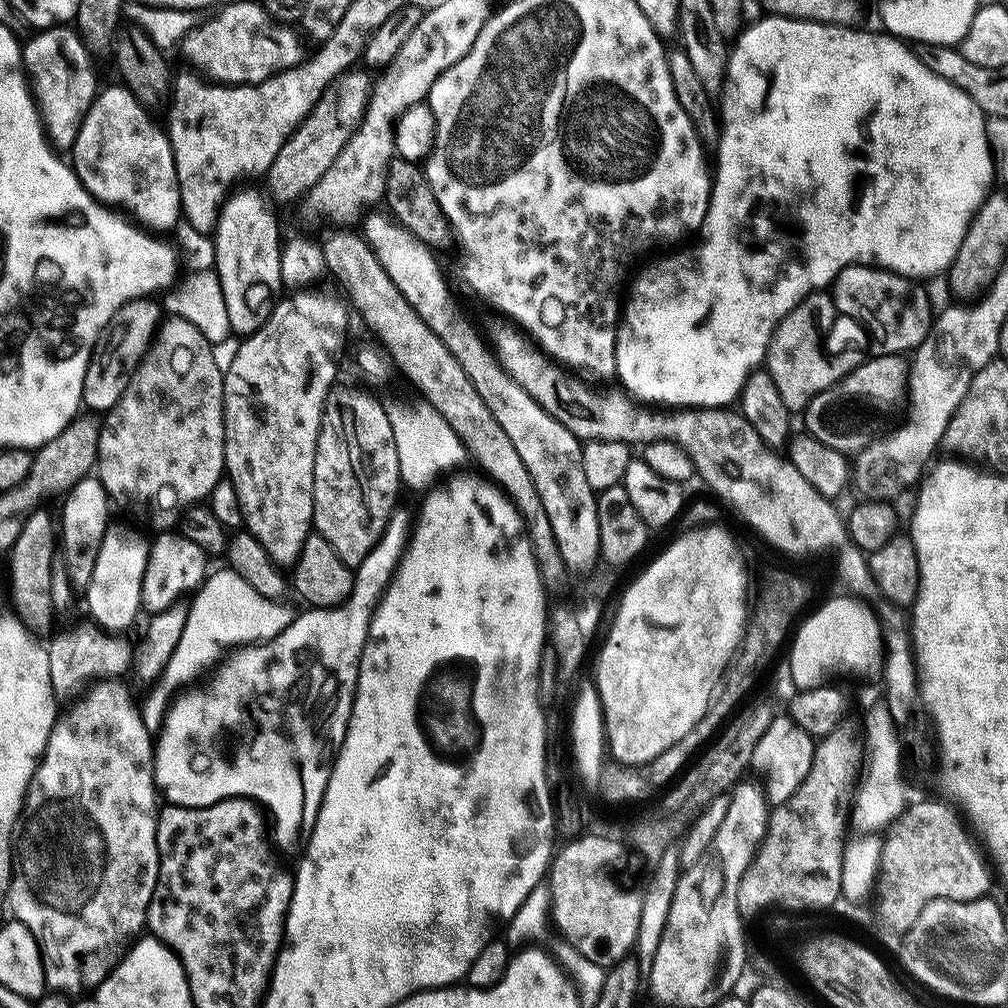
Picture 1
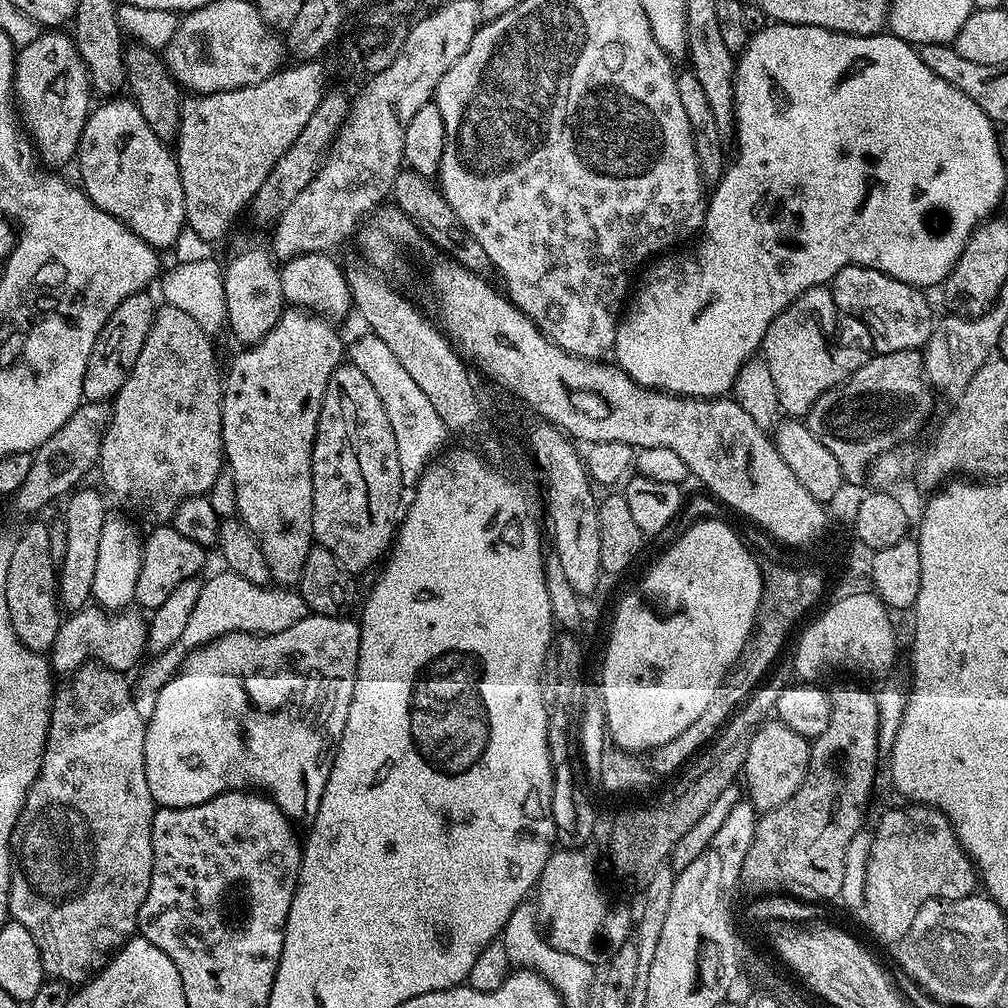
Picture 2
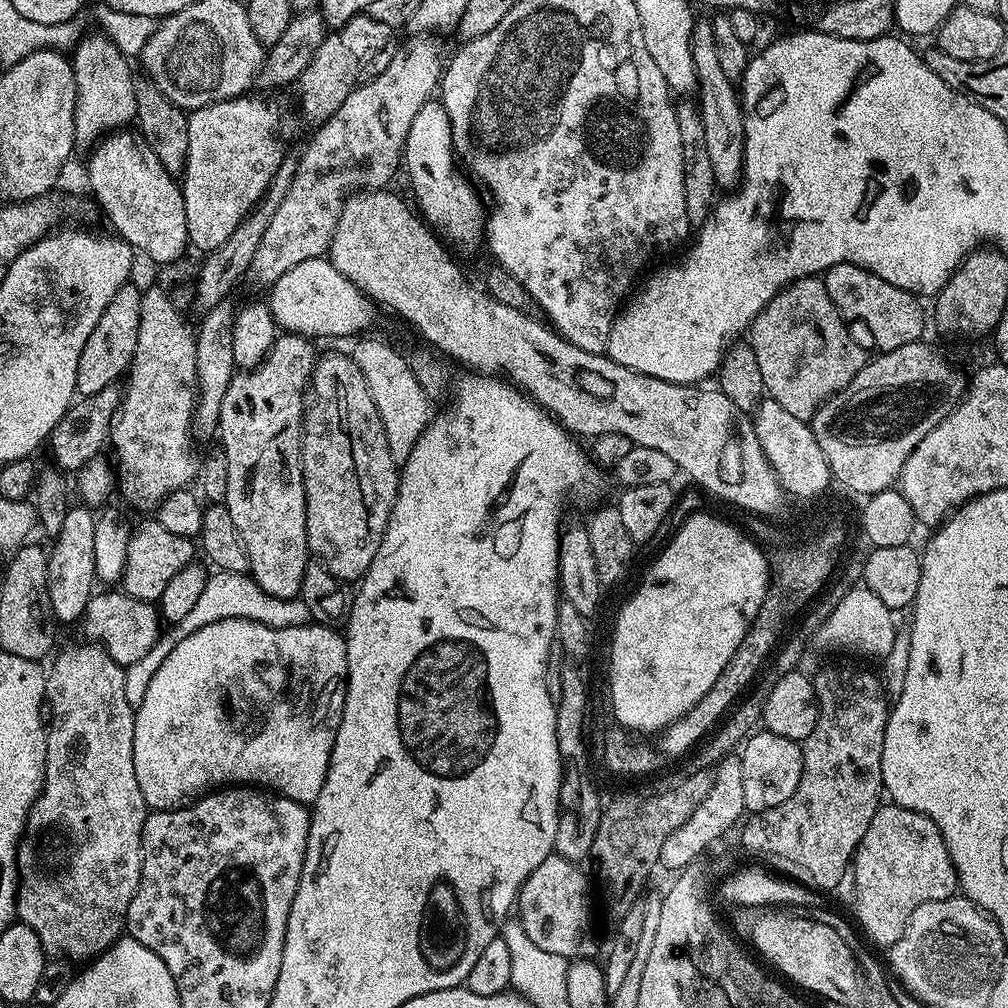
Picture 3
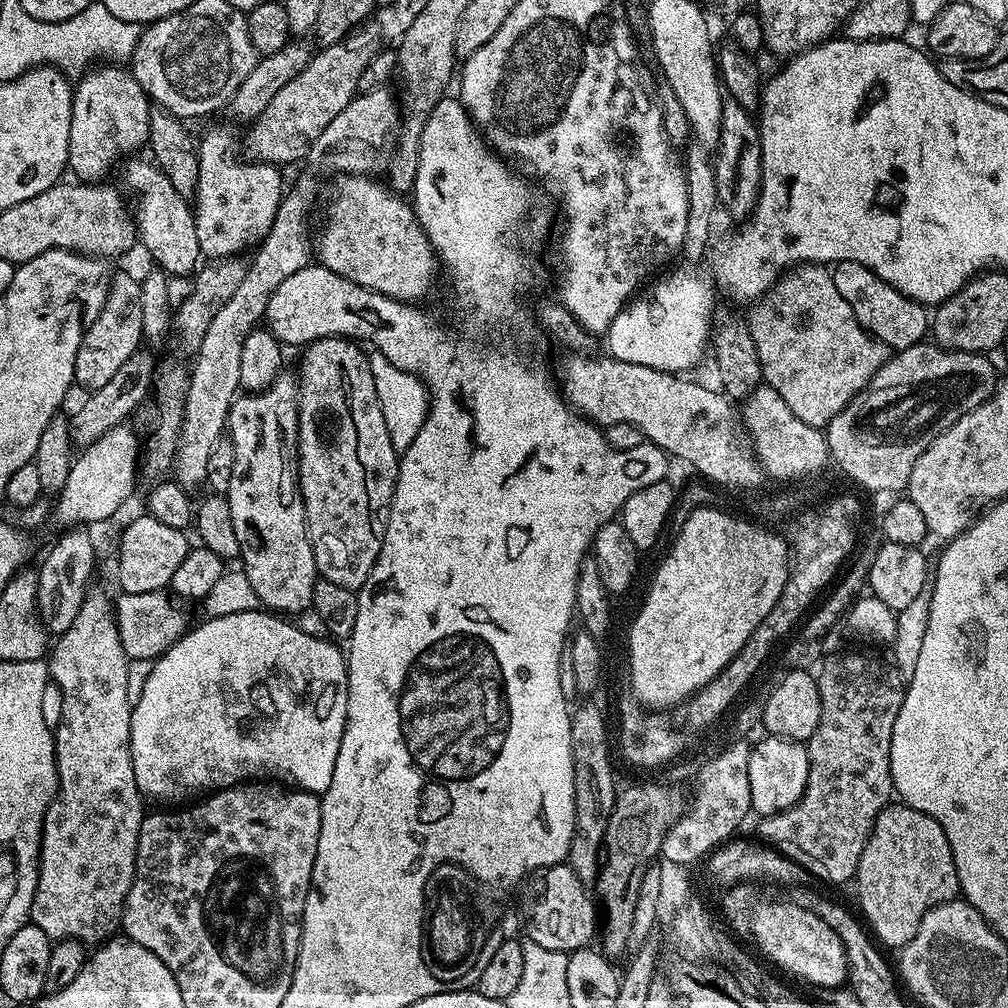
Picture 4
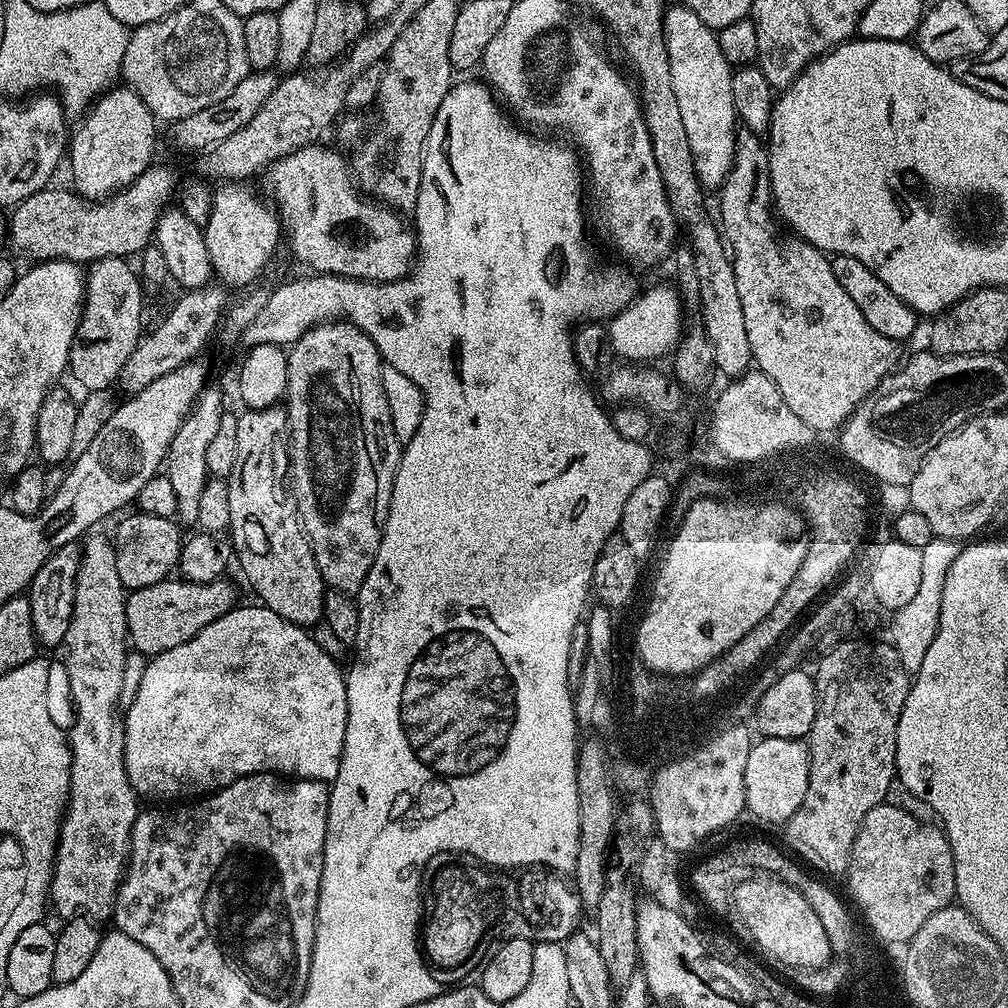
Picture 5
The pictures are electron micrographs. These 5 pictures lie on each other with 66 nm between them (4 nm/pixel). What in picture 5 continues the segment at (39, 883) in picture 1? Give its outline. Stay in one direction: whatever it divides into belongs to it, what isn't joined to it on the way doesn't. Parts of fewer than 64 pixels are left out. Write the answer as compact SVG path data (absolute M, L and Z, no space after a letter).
M92 534L83 541L80 565L74 586L74 612L70 614L70 630L62 645L64 676L72 695L76 717L72 729L67 729L68 744L72 748L68 807L60 821L60 843L56 846L56 864L52 867L52 884L48 888L50 908L63 918L91 918L101 922L113 915L116 891L124 879L128 862L128 843L138 811L138 797L130 786L124 765L124 721L116 716L116 707L122 703L122 674L124 659L130 651L128 623L126 622L126 589L118 578L116 545L111 539Z

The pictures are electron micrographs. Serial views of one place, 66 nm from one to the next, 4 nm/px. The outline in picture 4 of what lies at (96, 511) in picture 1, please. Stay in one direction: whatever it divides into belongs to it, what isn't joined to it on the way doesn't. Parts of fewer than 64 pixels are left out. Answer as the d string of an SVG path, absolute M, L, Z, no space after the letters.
M72 526L52 544L52 549L44 556L40 568L36 572L38 578L38 610L40 621L49 633L59 634L70 630L74 618L78 618L78 610L82 610L82 602L87 598L92 580L92 570L96 566L97 541L93 533L84 526Z

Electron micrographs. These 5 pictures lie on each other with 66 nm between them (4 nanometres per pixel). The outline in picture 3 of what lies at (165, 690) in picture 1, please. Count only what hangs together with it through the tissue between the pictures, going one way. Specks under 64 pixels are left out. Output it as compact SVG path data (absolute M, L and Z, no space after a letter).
M213 571L206 582L206 590L202 590L201 597L198 598L198 606L186 614L186 618L175 621L172 628L163 633L152 649L143 658L138 658L138 662L127 665L124 677L128 687L128 700L133 706L139 706L142 698L146 698L146 688L150 686L150 680L154 674L158 674L158 668L166 662L170 650L182 638L202 630L202 626L210 626L210 622L222 622L226 618L246 618L247 620L257 620L259 624L265 624L271 628L293 628L302 626L312 620L310 606L302 598L287 600L286 598L276 598L274 594L268 594L258 586L258 582L252 579L248 572L221 572Z

